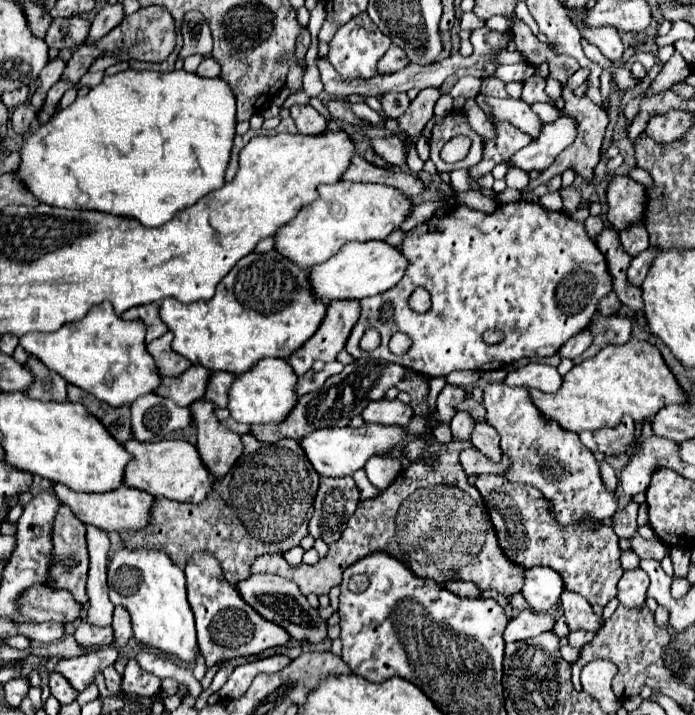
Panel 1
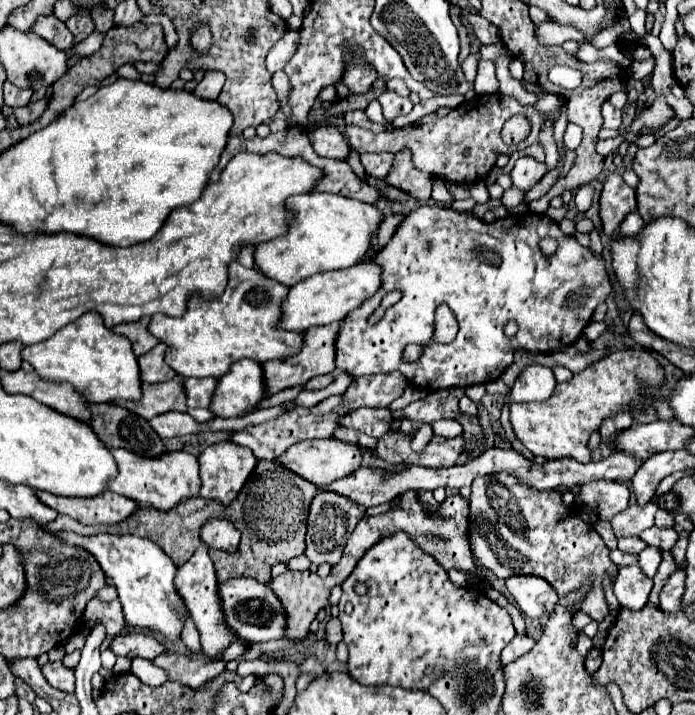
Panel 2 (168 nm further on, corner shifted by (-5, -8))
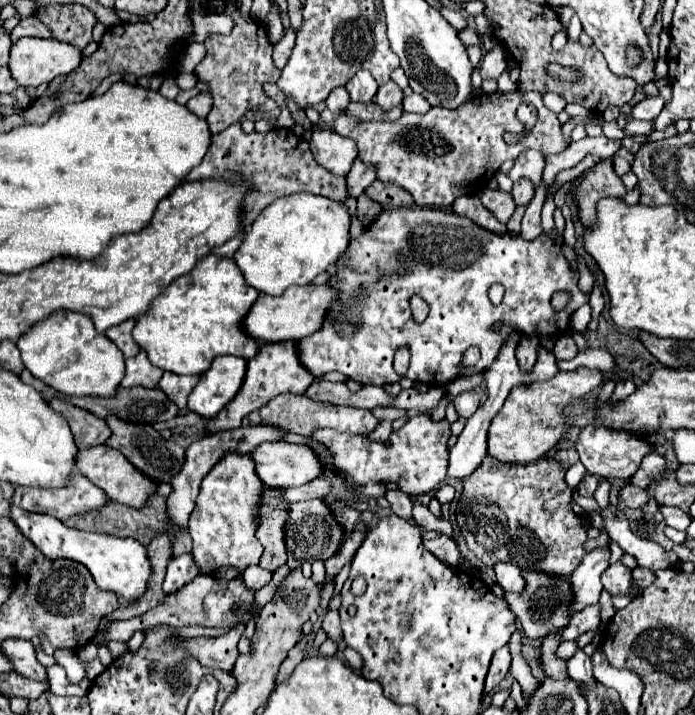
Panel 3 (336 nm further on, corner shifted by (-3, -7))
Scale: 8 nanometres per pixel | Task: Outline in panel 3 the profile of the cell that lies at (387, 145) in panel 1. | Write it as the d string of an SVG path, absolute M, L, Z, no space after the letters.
M357 159L355 165L353 165L353 169L347 175L347 197L357 199L373 181L375 181L375 171L371 167L363 165Z

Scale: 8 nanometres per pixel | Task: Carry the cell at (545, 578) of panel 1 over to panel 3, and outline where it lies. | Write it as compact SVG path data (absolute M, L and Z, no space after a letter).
M499 563L493 567L493 571L495 571L495 579L505 591L513 591L513 593L523 591L525 581L521 577L521 569L515 567L513 563Z

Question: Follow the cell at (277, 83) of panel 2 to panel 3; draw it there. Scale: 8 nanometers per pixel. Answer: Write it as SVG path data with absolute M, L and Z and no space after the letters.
M289 29L289 31L285 33L285 37L273 47L273 61L275 61L275 65L277 65L279 69L283 69L283 67L287 65L287 59L289 59L289 55L291 55L293 43L295 43L295 33L293 33L293 29Z

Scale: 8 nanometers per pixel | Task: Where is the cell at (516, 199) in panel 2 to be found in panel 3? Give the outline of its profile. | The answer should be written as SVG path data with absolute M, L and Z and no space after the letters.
M485 189L481 191L479 199L483 201L483 205L497 217L497 221L501 221L503 225L511 219L513 211L515 211L515 203L511 199L509 193L503 193L503 191L491 191L491 189Z

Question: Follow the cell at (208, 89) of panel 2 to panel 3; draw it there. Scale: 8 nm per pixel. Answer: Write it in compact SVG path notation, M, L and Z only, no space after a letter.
M203 91L203 93L199 93L197 97L191 97L191 99L187 101L187 109L191 109L191 113L195 113L195 115L201 117L201 119L205 119L205 117L209 115L211 107L213 107L213 99L211 99L209 91Z

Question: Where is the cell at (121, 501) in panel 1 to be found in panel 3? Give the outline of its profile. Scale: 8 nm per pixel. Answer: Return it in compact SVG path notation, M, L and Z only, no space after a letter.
M77 471L75 475L71 475L71 483L67 483L67 487L55 491L39 487L15 487L15 493L11 497L11 505L15 507L21 507L31 513L45 513L61 521L77 513L99 509L105 503L105 491L101 491L97 485L93 485L87 477L83 477Z

